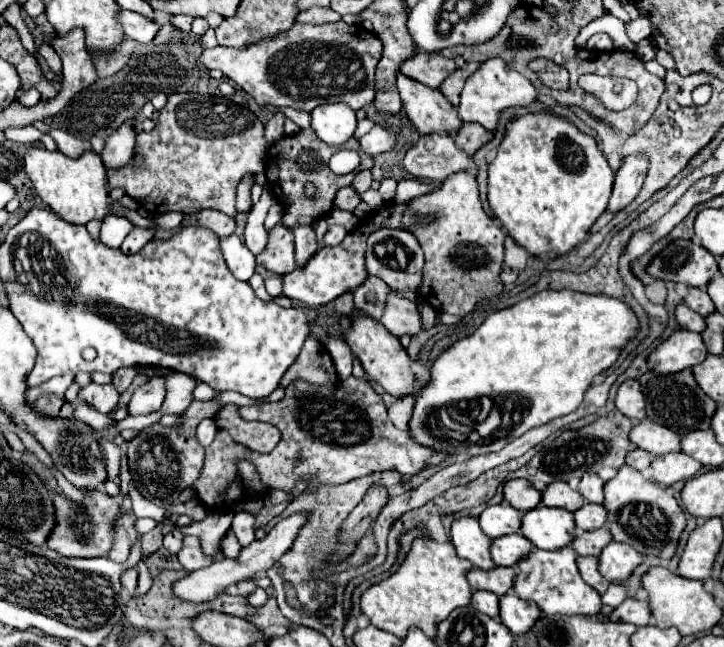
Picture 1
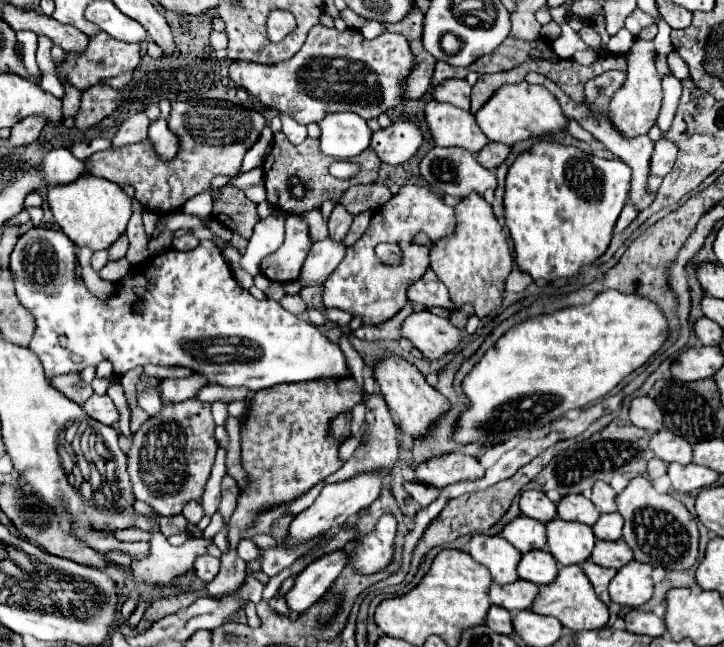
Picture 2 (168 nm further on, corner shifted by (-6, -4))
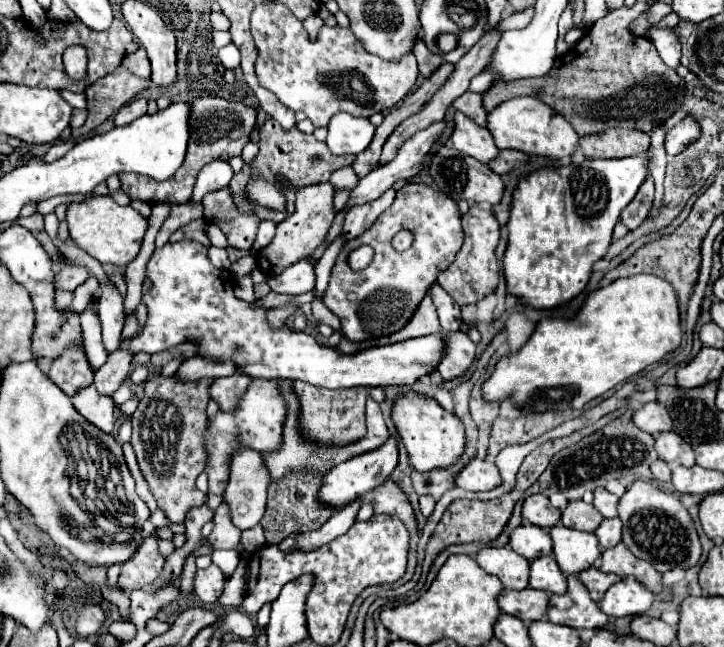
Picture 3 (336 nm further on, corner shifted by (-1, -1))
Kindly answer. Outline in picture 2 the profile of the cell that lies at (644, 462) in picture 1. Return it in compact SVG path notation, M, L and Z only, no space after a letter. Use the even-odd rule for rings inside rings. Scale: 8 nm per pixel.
M659 458L649 460L649 464L647 464L647 476L649 476L649 480L655 480L655 478L659 478L665 472L667 472L667 464L663 460L659 460Z

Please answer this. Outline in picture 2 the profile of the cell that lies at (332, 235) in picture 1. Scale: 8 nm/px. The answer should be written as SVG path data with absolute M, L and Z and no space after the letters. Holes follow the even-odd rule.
M329 238L315 242L309 250L309 256L307 256L303 270L301 270L301 276L299 276L301 286L323 284L325 278L345 258L345 252L347 252L345 242L337 242L337 240L329 240Z

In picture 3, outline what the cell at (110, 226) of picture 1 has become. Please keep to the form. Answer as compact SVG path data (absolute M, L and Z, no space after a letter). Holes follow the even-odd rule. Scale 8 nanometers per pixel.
M68 265L62 267L54 275L54 289L62 291L74 291L78 285L82 285L88 279L88 269L84 265Z

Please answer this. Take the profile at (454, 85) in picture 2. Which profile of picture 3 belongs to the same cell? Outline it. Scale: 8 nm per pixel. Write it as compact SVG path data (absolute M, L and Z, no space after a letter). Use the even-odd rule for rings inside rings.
M466 91L462 97L458 97L452 107L456 111L462 111L466 117L470 117L474 123L478 123L480 127L486 127L486 109L482 107L482 95Z

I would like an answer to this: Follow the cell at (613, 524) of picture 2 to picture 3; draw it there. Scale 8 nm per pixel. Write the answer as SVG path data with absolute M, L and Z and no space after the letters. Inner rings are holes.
M604 519L602 525L596 529L596 537L604 549L610 549L622 541L622 521L616 519Z

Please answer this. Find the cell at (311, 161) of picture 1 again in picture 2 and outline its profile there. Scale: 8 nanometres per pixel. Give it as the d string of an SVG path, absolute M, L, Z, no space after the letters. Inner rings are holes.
M277 132L275 138L273 138L273 148L267 154L265 164L263 164L267 200L283 212L297 212L299 214L299 212L305 212L305 210L319 210L325 200L339 202L343 198L345 190L351 188L353 184L373 184L373 182L377 182L381 160L377 158L377 154L373 154L373 150L365 150L365 152L361 152L361 156L357 156L353 160L365 162L359 176L353 178L353 180L337 180L327 172L333 158L325 156L319 150L319 140L305 138L305 142L295 146L289 140L285 140L283 132Z

